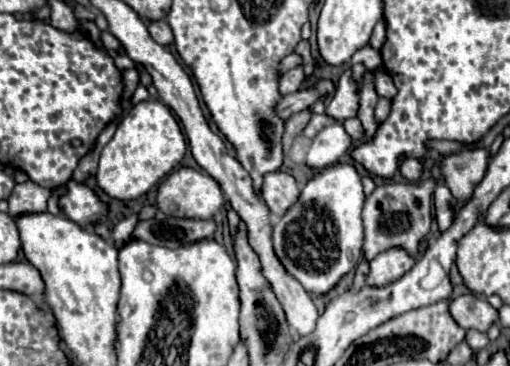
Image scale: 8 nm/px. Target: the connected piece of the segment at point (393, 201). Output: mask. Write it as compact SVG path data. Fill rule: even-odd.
M386 181L378 185L364 203L364 257L370 261L380 251L390 247L404 247L412 257L416 255L420 239L430 231L432 225L432 183L394 183Z

